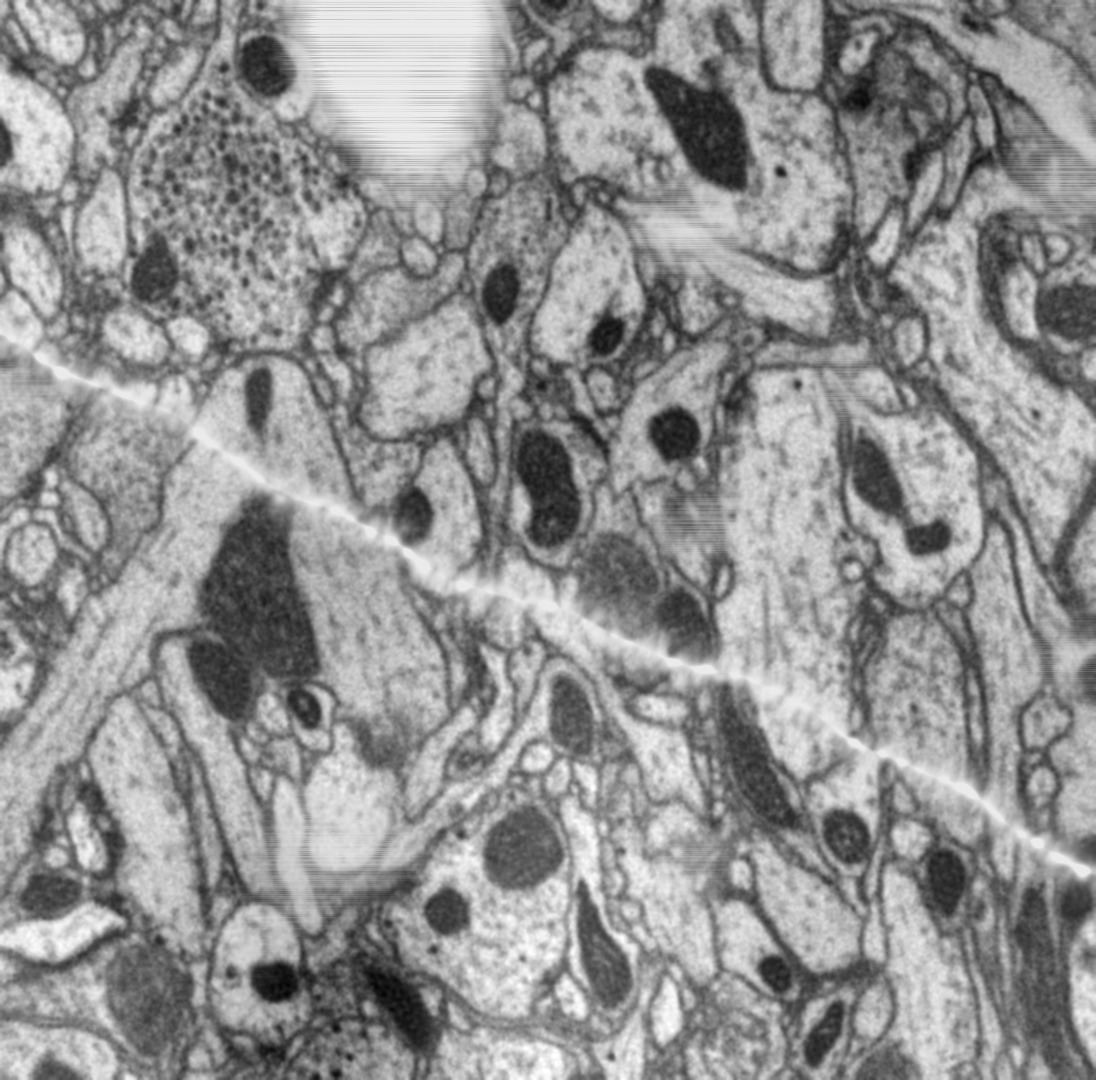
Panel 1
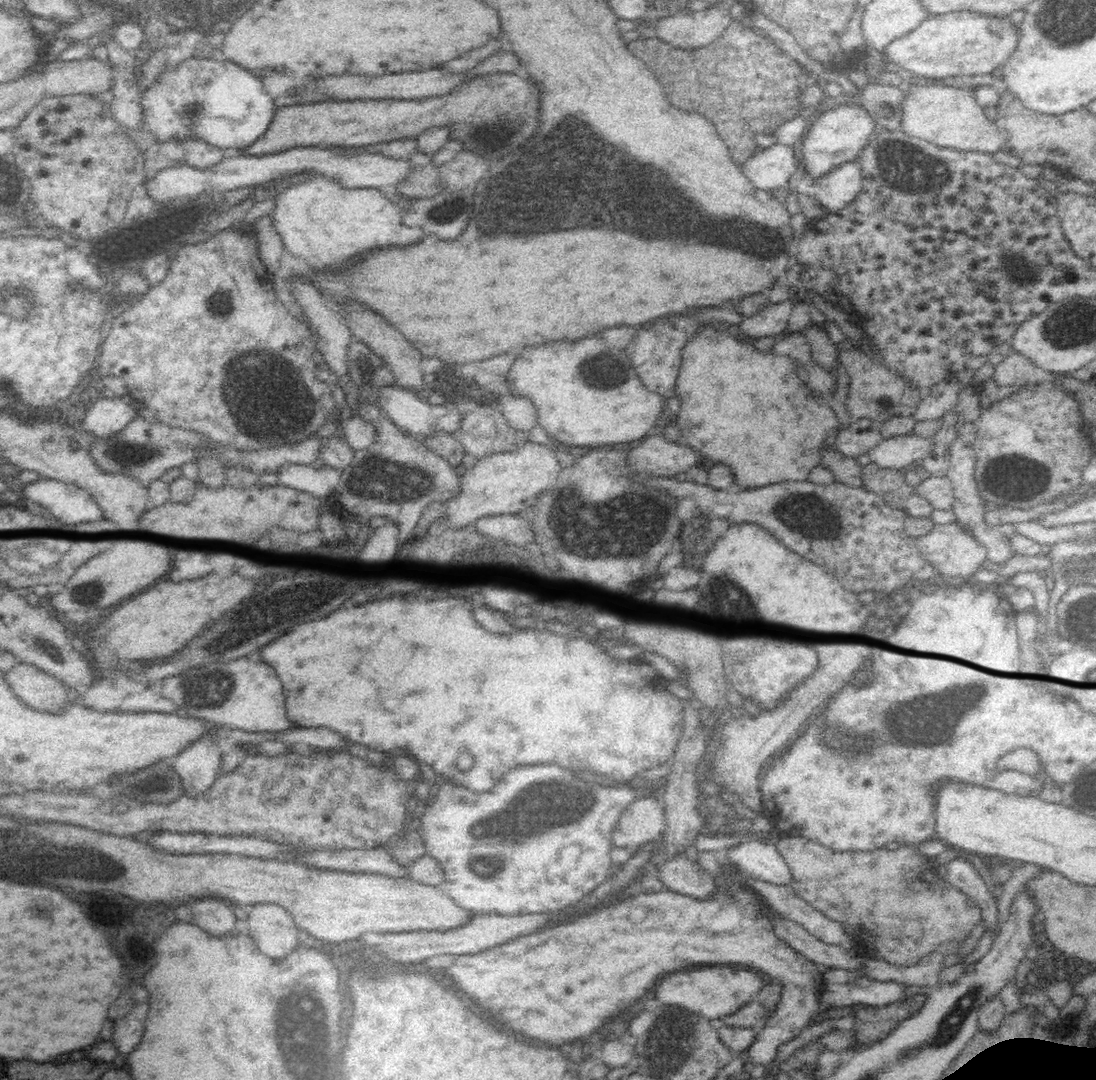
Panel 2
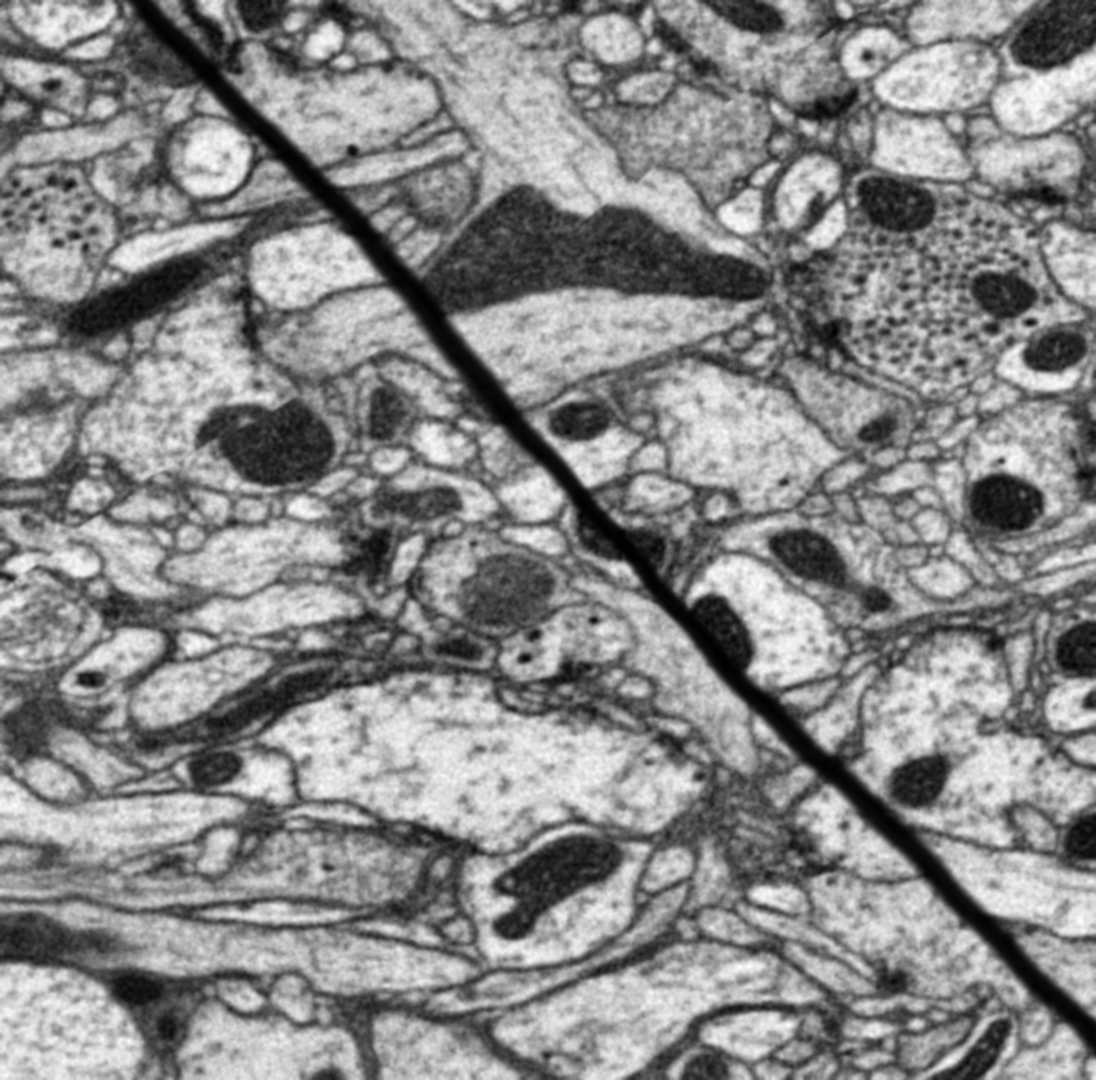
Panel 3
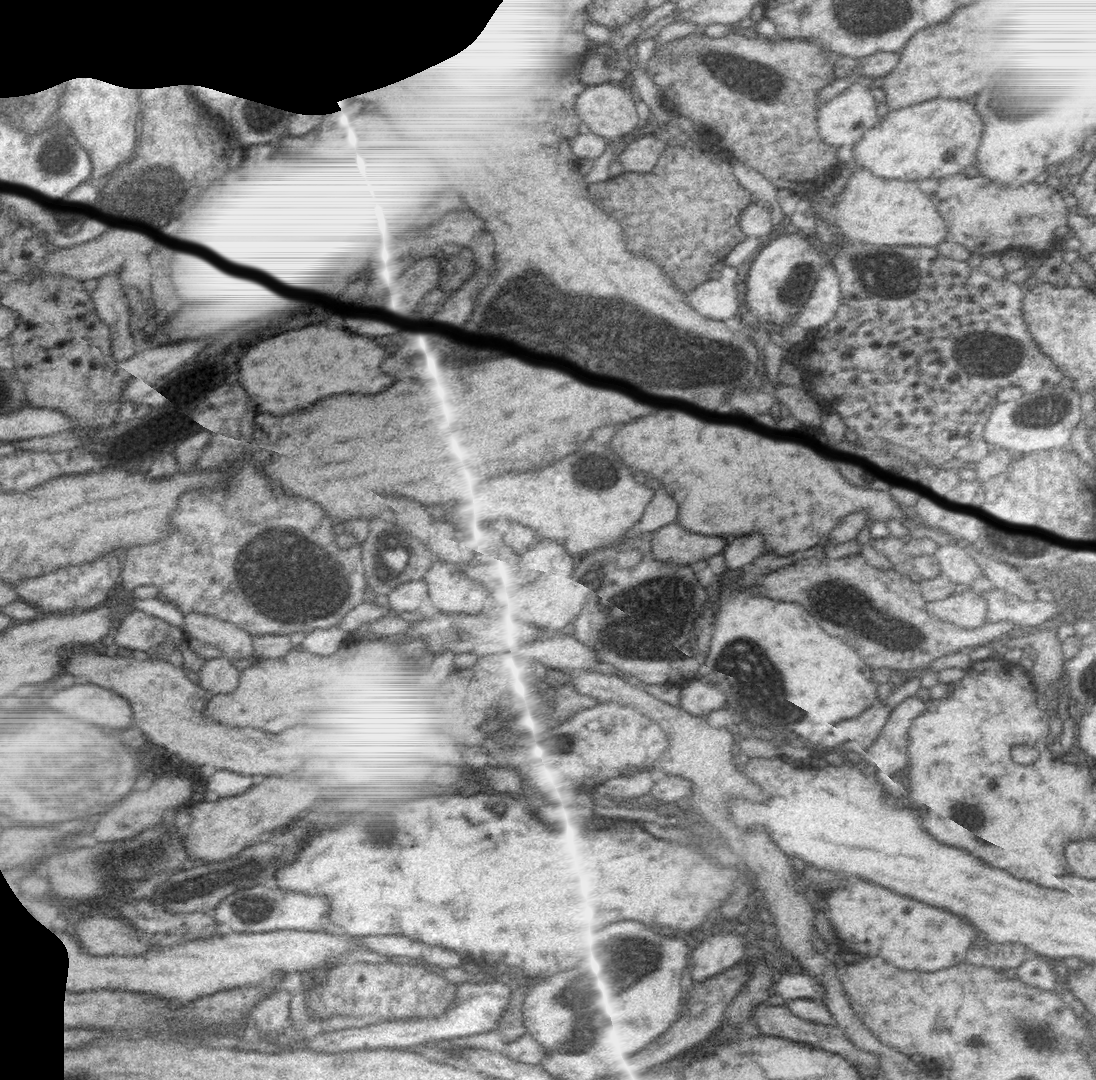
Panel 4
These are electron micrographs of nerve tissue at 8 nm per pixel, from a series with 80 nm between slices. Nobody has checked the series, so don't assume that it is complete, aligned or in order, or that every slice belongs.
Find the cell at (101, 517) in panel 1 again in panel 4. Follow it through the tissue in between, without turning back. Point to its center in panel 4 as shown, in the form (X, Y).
(642, 156)

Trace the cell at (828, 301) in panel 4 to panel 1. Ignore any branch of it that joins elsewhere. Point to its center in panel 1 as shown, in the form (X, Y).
(190, 338)

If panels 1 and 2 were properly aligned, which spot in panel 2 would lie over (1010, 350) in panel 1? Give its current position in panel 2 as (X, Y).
(643, 973)

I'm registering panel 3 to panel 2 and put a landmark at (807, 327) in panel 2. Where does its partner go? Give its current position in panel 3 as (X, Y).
(794, 362)

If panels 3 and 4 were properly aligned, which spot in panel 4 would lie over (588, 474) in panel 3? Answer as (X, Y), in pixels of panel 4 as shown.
(611, 528)

